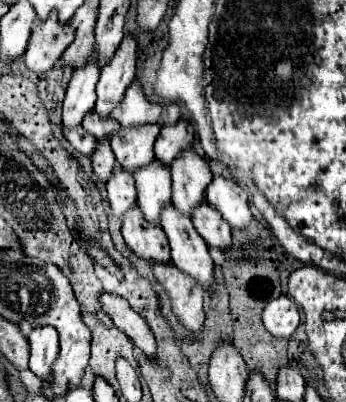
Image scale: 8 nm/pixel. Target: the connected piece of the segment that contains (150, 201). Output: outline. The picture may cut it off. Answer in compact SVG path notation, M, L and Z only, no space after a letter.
M156 160L136 176L138 208L142 210L146 222L160 226L164 208L172 202L172 180L170 168L160 168Z

